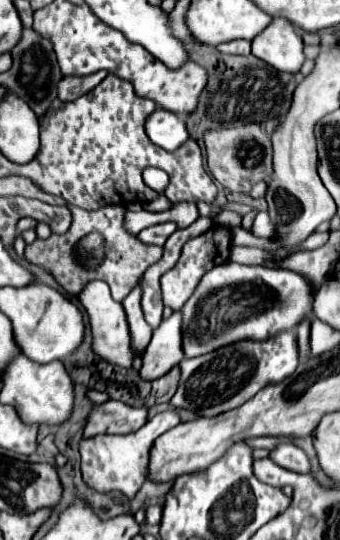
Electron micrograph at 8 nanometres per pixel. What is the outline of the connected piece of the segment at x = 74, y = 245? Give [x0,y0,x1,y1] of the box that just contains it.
[25,205,163,301]

